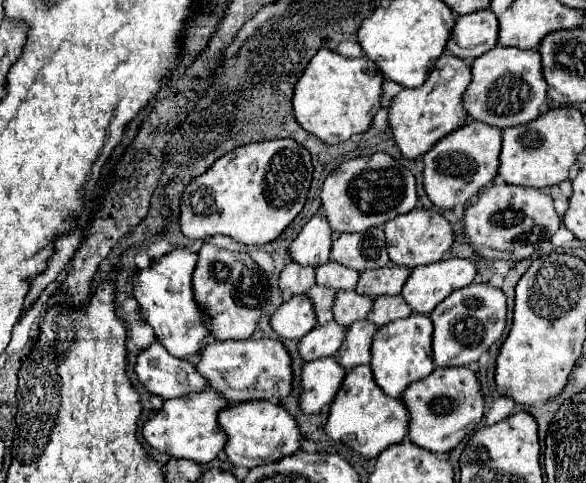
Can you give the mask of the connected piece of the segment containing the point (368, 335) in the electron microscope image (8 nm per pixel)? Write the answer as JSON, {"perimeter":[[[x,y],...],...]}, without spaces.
{"perimeter":[[[369,320],[353,322],[347,330],[347,336],[337,352],[337,360],[345,370],[351,370],[371,360],[371,340],[377,332],[377,326]]]}

